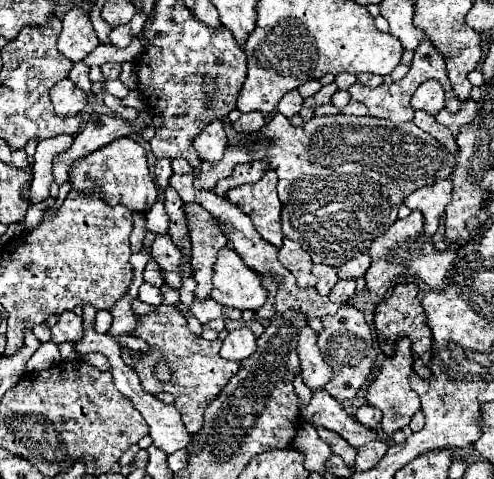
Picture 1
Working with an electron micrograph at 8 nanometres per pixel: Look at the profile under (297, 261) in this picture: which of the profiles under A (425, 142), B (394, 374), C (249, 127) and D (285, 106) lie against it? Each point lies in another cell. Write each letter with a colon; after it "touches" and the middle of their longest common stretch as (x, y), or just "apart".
A: touches (305, 250)
B: apart
C: apart
D: apart

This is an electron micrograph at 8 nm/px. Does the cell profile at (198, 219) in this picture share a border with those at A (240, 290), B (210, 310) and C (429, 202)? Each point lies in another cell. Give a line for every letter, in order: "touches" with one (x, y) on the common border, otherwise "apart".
A: touches (212, 268)
B: touches (200, 298)
C: apart

